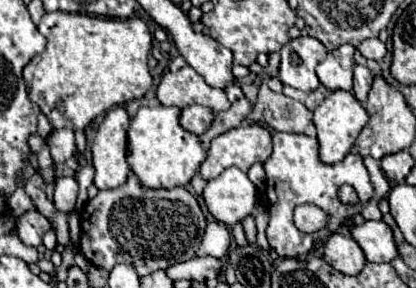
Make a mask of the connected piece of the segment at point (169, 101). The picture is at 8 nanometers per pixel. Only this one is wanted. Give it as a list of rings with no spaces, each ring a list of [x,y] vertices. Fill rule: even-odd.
[[[190,65],[176,73],[166,71],[162,75],[162,81],[158,85],[158,99],[162,105],[176,105],[182,109],[190,105],[206,105],[214,113],[230,107],[226,93],[222,89],[206,85],[204,77]]]

